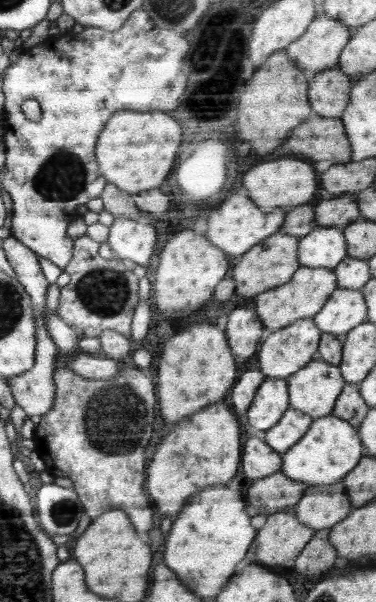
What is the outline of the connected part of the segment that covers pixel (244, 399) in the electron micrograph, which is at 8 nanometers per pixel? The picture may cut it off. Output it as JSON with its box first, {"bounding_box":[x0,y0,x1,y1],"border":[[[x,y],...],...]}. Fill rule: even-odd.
{"bounding_box":[229,368,267,433],"border":[[[246,368],[236,381],[235,389],[232,389],[232,393],[229,394],[232,405],[235,405],[237,416],[240,421],[245,421],[245,433],[248,408],[254,403],[256,393],[267,378],[262,370]]]}

